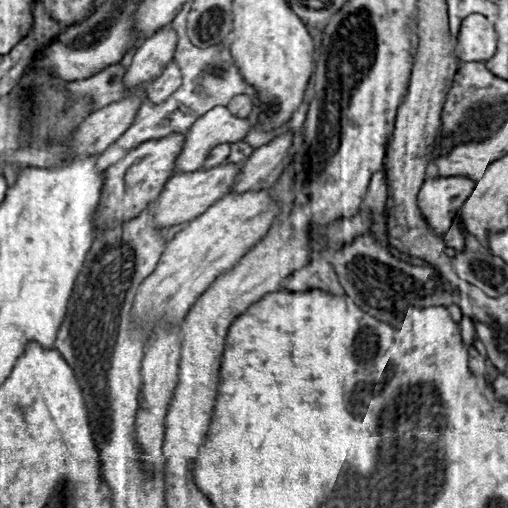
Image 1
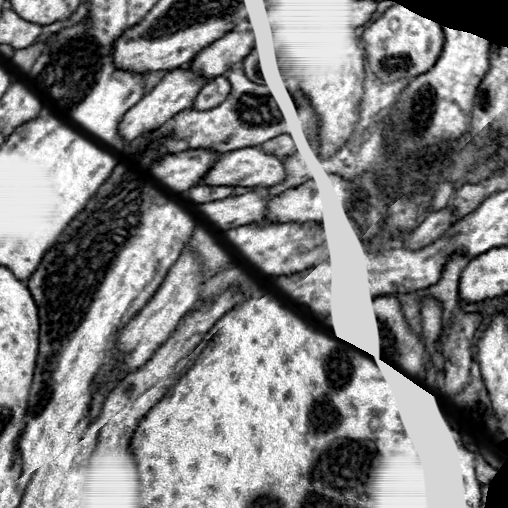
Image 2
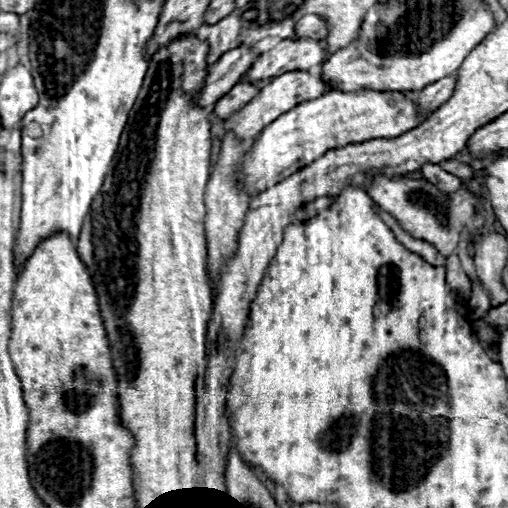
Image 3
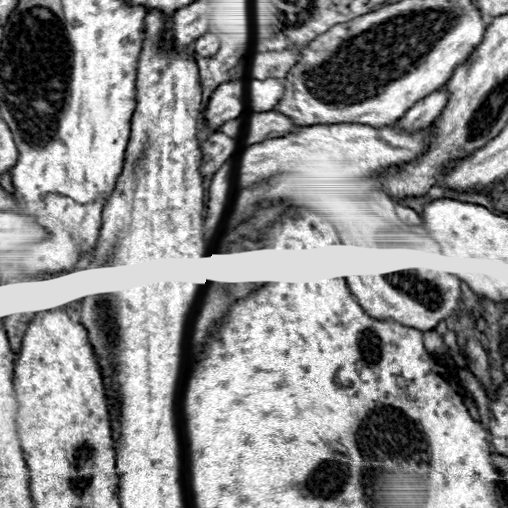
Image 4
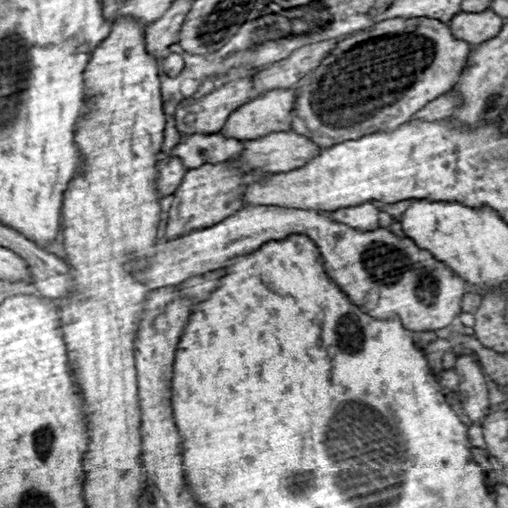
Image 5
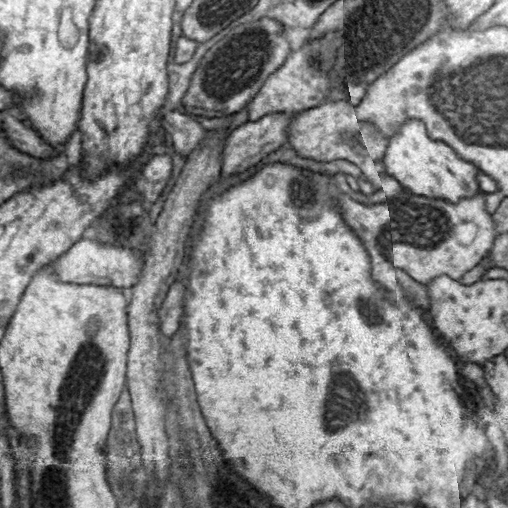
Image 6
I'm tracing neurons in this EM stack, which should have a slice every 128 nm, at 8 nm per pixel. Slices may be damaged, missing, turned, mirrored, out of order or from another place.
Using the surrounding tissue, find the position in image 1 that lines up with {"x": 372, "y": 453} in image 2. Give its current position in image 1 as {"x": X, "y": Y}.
{"x": 429, "y": 383}

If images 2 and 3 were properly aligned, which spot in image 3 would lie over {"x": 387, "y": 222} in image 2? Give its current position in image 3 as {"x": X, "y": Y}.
{"x": 382, "y": 115}

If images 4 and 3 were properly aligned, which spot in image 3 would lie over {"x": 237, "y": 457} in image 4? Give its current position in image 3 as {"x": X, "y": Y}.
{"x": 279, "y": 395}

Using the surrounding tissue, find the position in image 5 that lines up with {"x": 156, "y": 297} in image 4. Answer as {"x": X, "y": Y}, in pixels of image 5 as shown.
{"x": 109, "y": 291}

